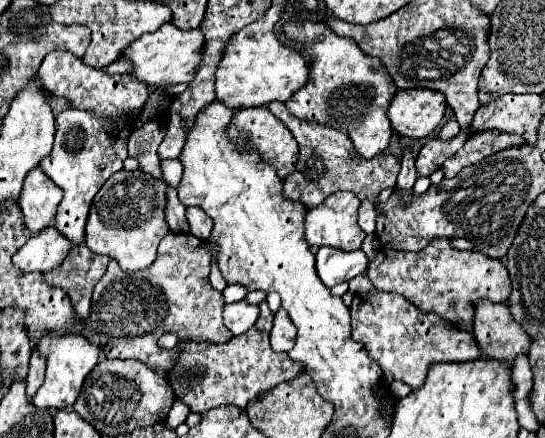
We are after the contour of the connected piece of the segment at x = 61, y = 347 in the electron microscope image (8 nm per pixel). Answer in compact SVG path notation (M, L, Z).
M46 336L40 340L40 352L48 358L48 366L46 366L46 380L44 384L38 388L38 392L32 396L30 404L34 404L36 408L50 408L50 410L66 410L72 408L72 404L76 402L82 382L84 378L90 374L90 370L96 366L98 362L98 354L100 348L92 342L88 342L84 336Z

